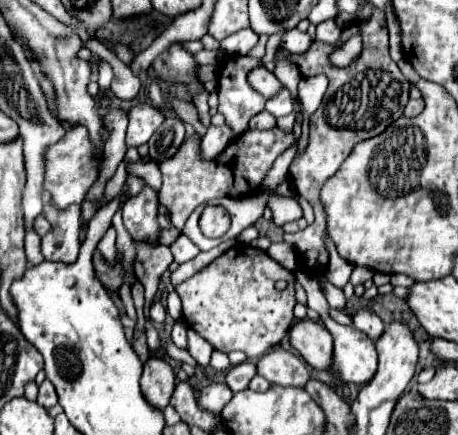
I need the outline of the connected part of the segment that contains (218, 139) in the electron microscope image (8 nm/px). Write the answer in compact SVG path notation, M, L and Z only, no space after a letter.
M211 125L207 129L207 135L201 141L201 159L203 161L217 159L223 153L223 149L231 143L231 139L233 139L233 133L229 133L227 125L221 125L221 127Z

